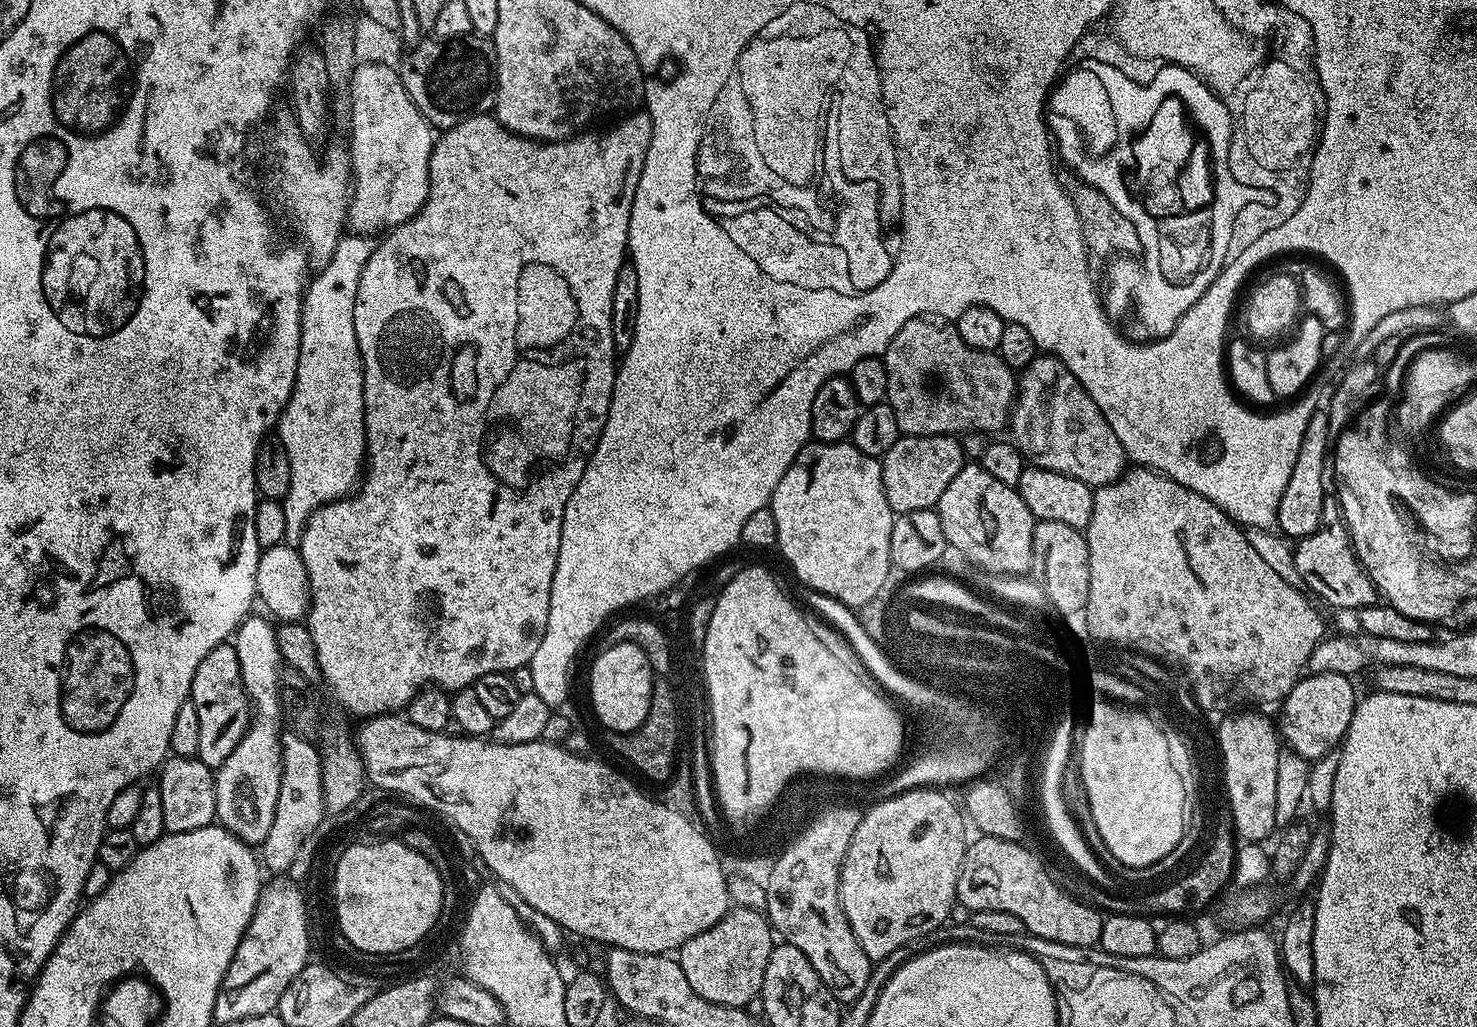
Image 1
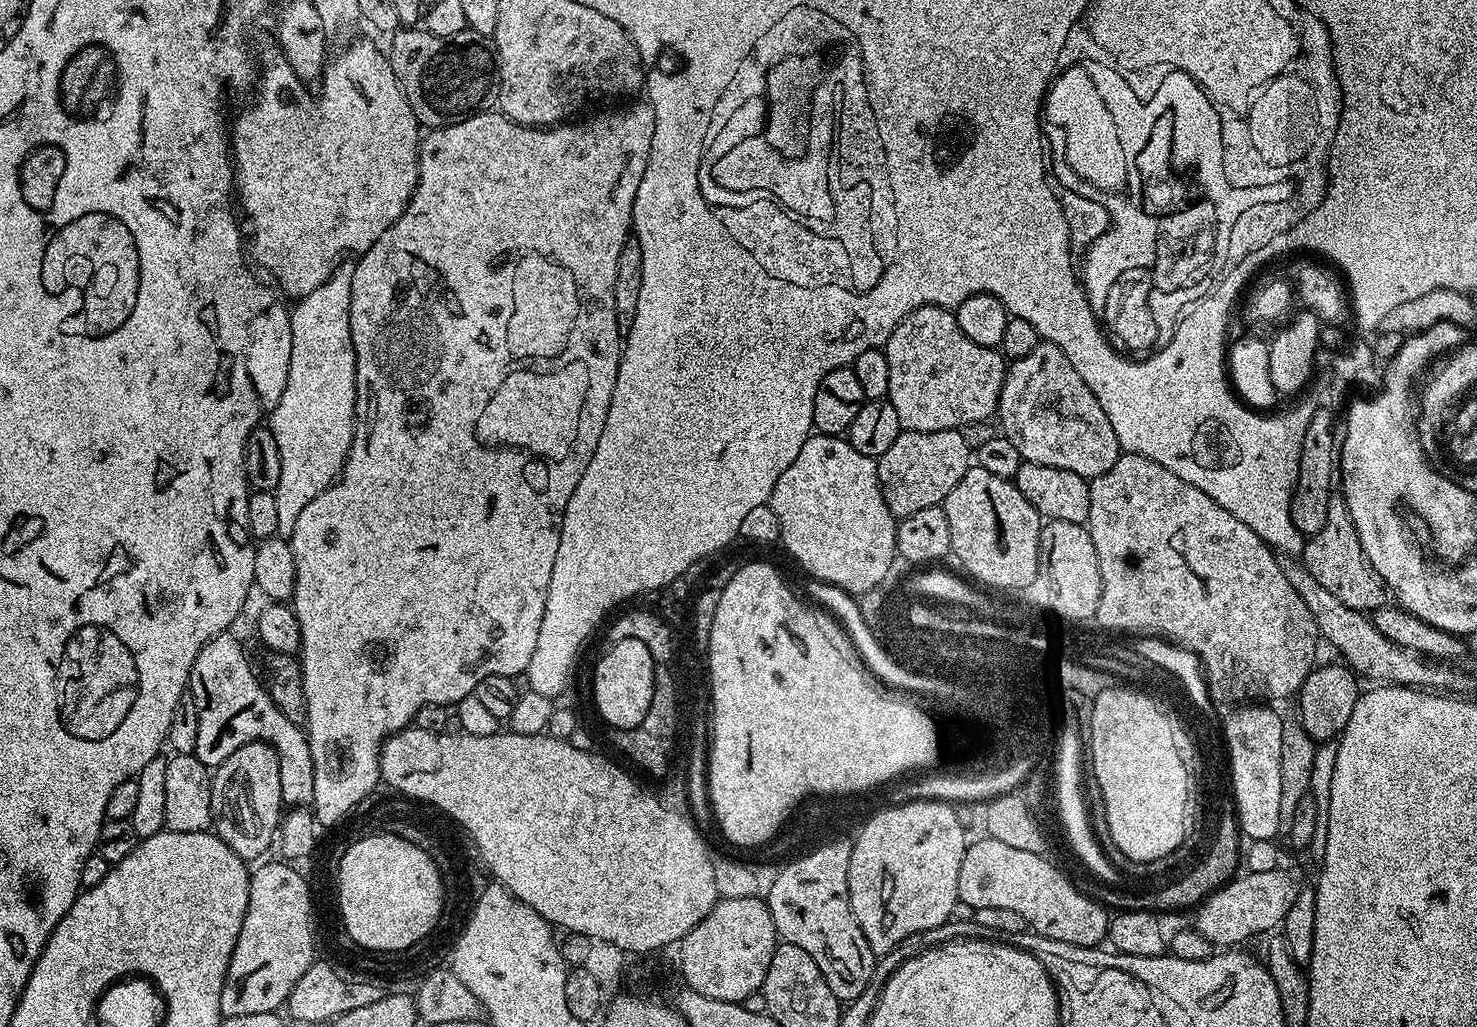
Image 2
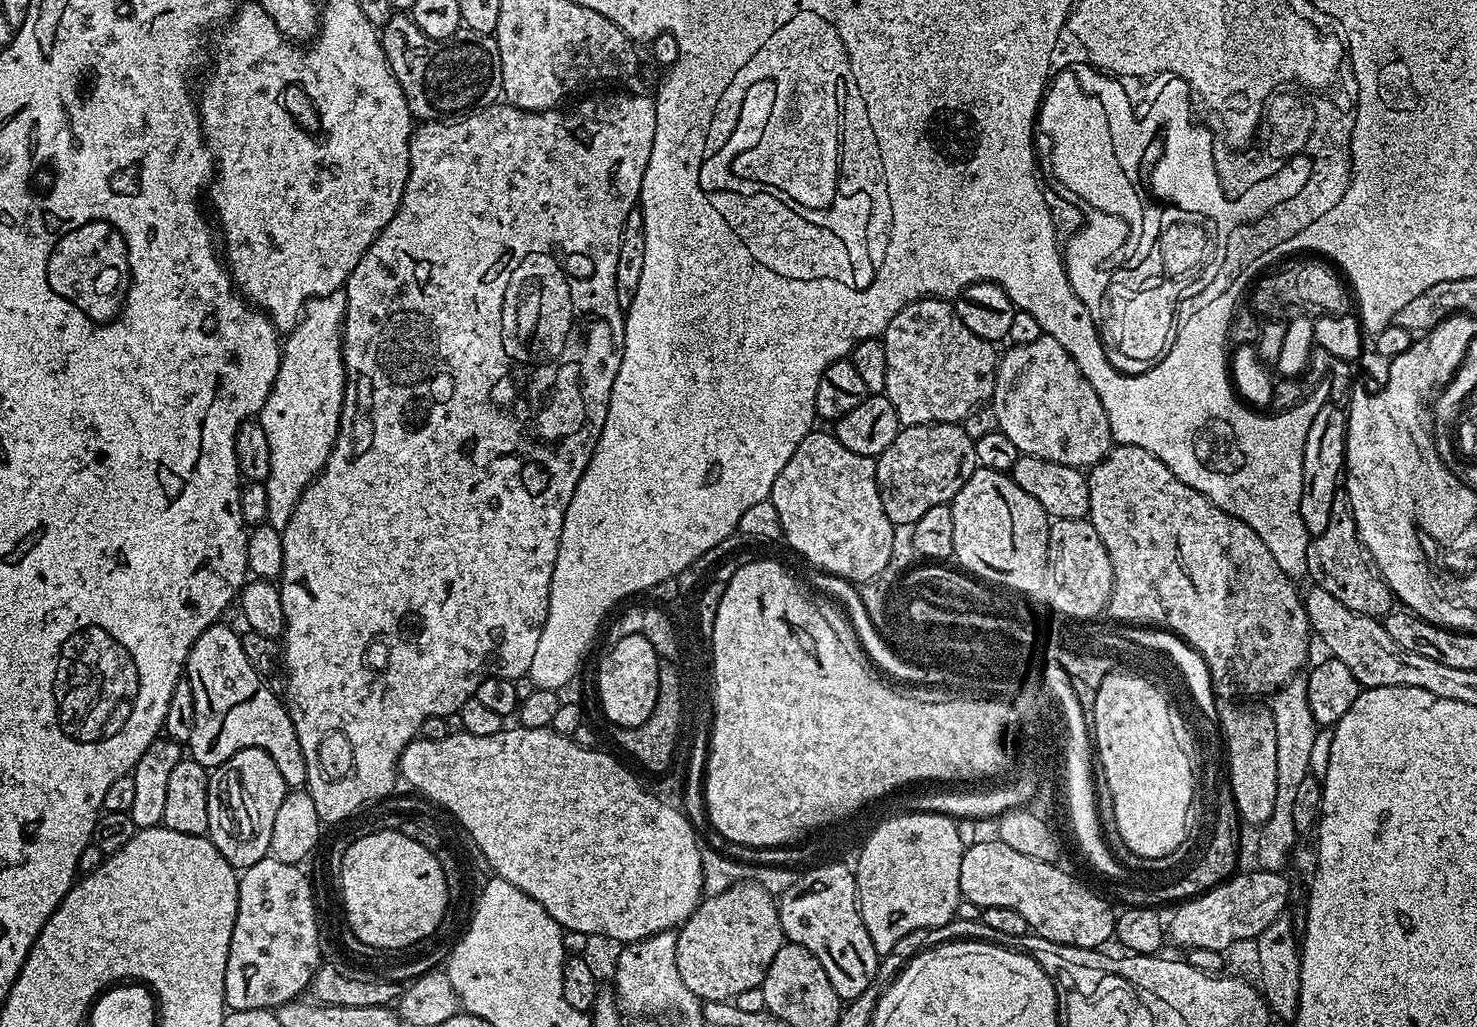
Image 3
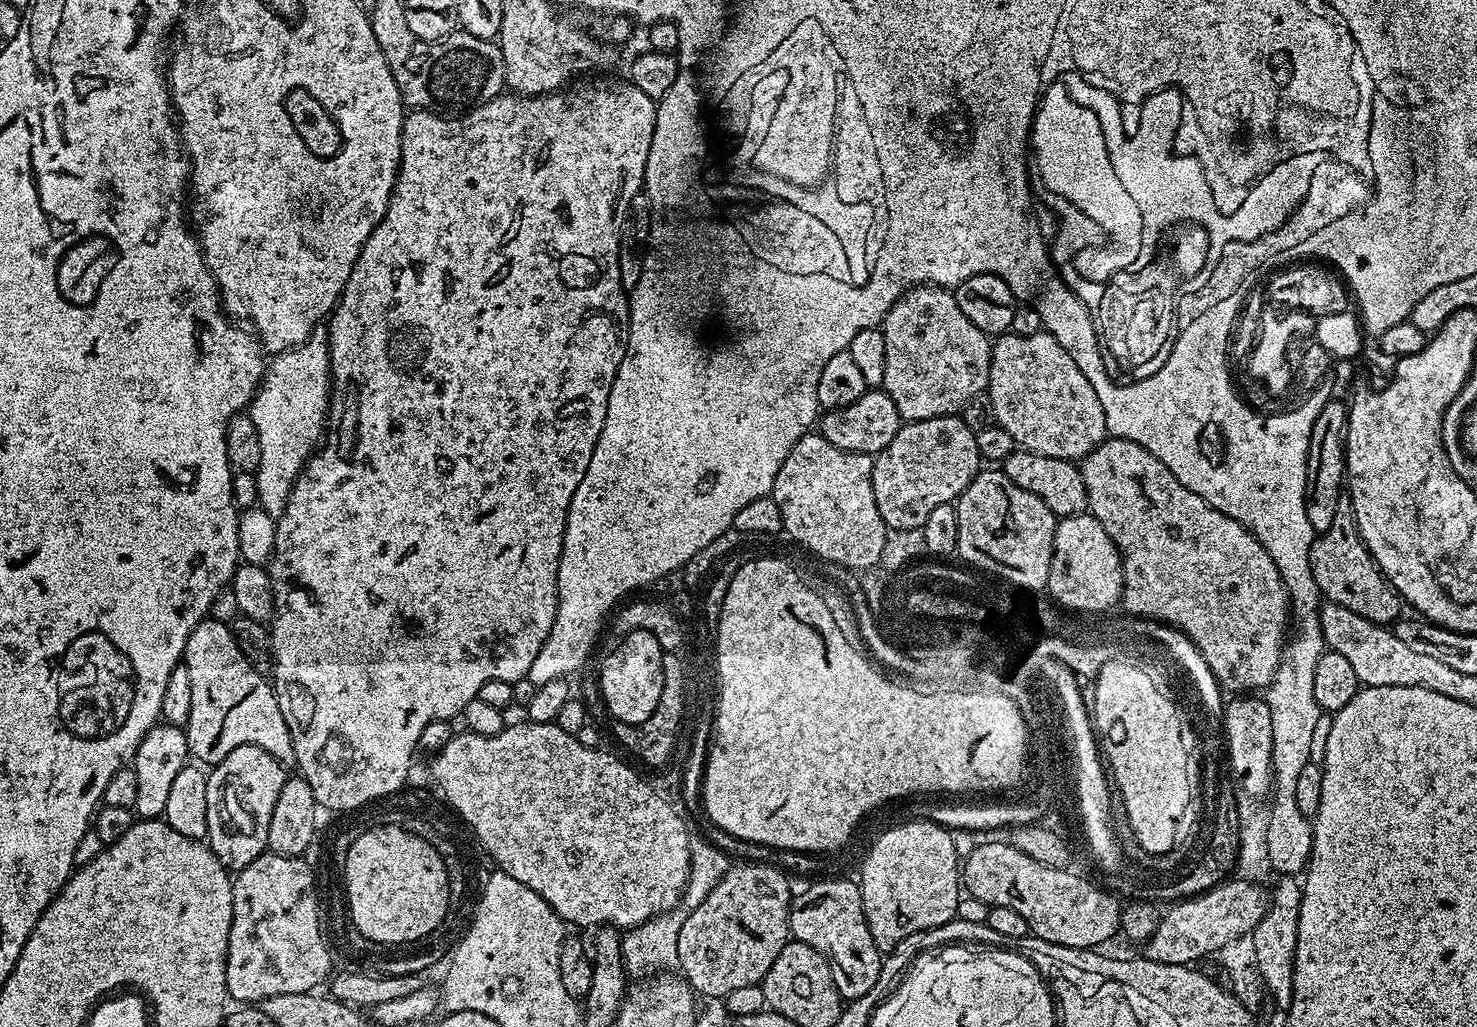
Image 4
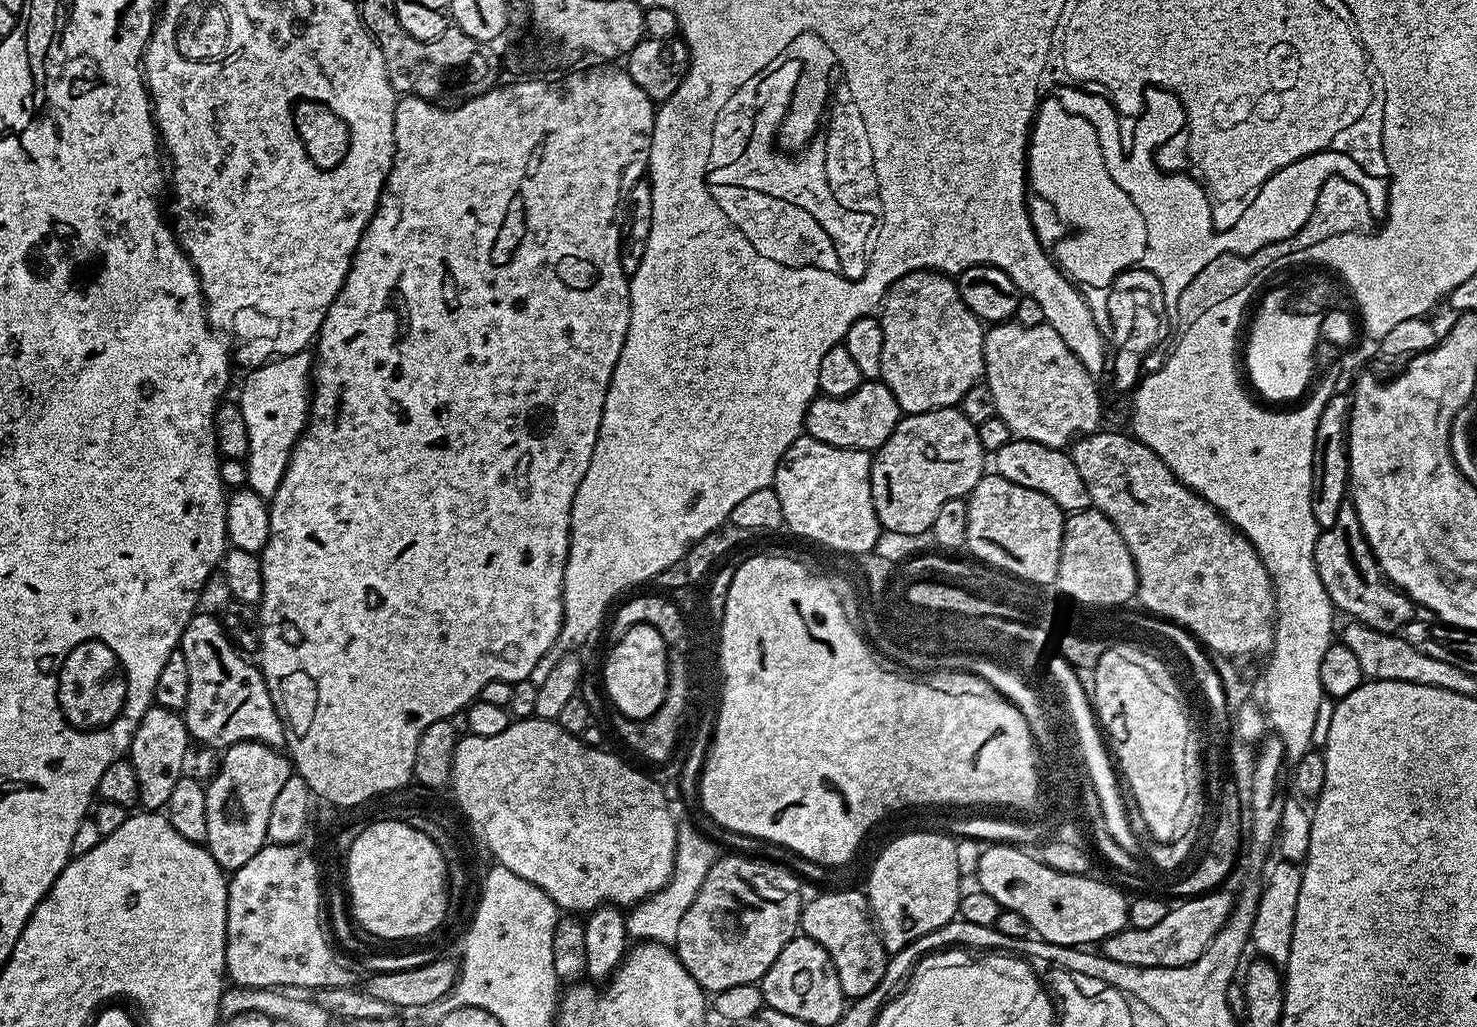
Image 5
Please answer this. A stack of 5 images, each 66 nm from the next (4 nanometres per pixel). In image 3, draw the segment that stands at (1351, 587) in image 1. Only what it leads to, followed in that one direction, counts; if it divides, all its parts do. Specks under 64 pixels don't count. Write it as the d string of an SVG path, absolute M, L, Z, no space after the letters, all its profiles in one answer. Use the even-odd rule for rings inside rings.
M1337 487L1334 506L1330 506L1330 522L1322 534L1311 537L1306 550L1306 566L1311 583L1334 594L1342 606L1350 606L1358 614L1383 618L1393 611L1394 595L1367 546L1361 543L1356 519L1350 507L1347 487Z

